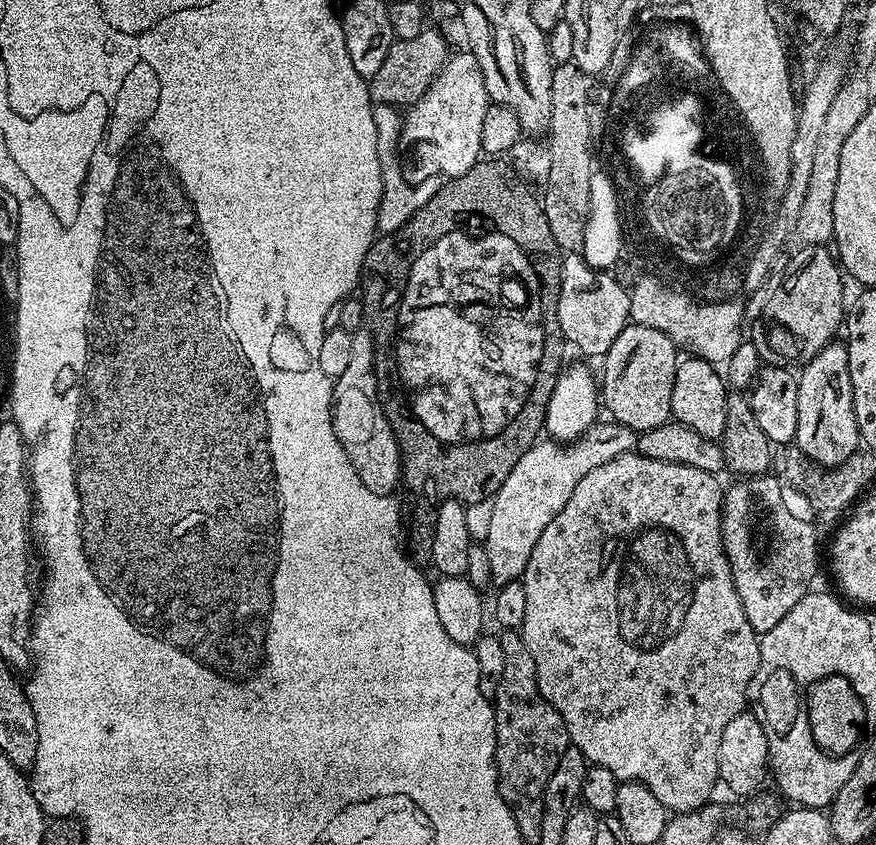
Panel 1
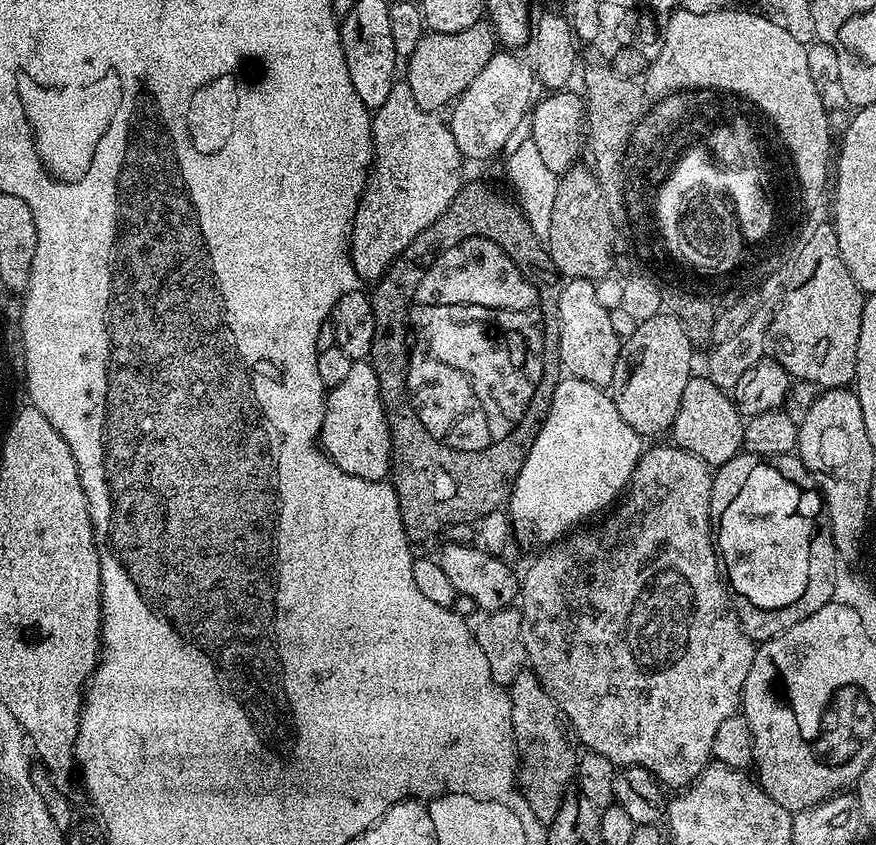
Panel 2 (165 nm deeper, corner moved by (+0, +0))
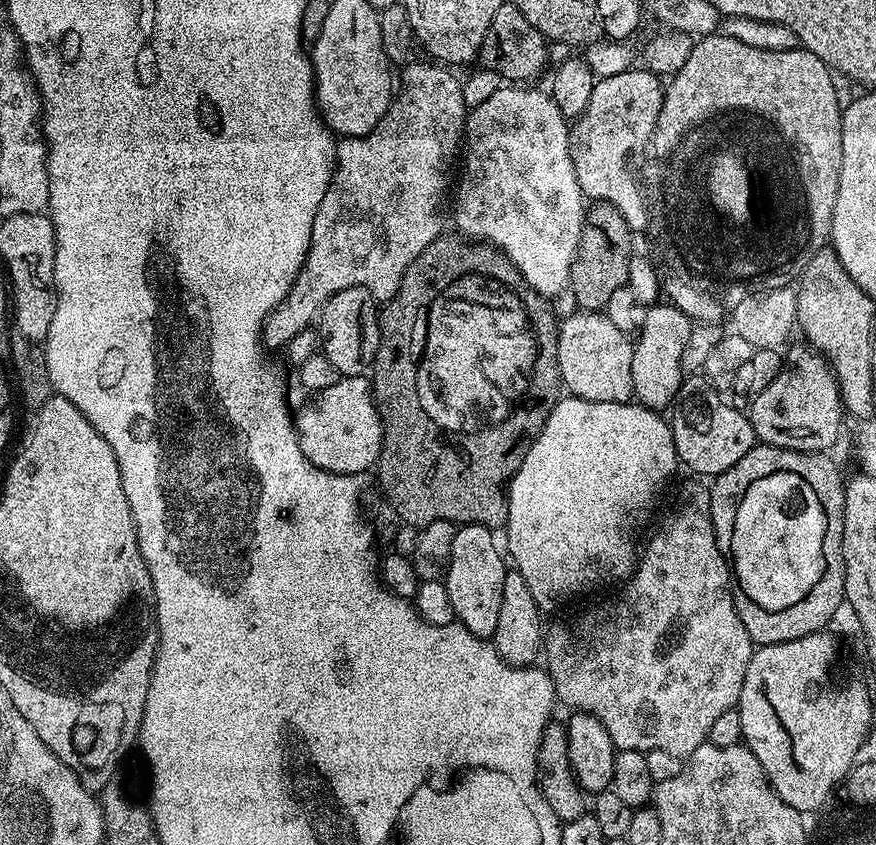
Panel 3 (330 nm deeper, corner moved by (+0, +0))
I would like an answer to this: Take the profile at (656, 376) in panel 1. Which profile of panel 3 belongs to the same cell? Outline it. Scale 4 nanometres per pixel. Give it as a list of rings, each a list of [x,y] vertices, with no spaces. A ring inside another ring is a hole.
[[[671,302],[658,303],[653,303],[645,311],[644,324],[639,328],[638,335],[634,340],[632,349],[632,395],[646,408],[664,410],[675,401],[680,392],[680,385],[686,379],[686,373],[682,366],[682,354],[686,350],[686,342],[690,338],[693,321],[689,320],[687,314],[675,304]]]

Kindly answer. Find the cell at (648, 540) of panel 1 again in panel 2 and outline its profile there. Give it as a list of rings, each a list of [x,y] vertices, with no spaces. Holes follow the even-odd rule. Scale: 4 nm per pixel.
[[[667,447],[641,451],[626,495],[603,517],[605,520],[601,524],[589,523],[577,527],[564,539],[547,545],[541,551],[544,553],[525,570],[524,576],[522,572],[518,607],[522,618],[522,642],[526,642],[528,655],[527,667],[536,675],[538,682],[542,682],[546,694],[558,702],[558,710],[562,710],[572,724],[575,739],[587,751],[602,754],[602,758],[611,764],[645,768],[669,789],[683,790],[704,773],[712,760],[714,733],[718,731],[718,726],[741,711],[746,674],[750,674],[752,665],[754,641],[744,633],[736,609],[732,607],[714,547],[714,518],[710,514],[713,469],[686,450]]]

